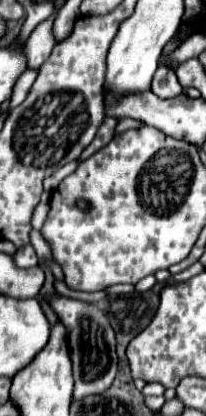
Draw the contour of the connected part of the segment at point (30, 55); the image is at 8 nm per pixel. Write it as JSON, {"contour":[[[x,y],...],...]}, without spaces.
{"contour":[[[54,16],[40,22],[38,28],[34,28],[30,38],[26,40],[26,44],[24,44],[26,68],[38,70],[46,62],[46,58],[50,56],[50,52],[52,52],[52,48],[56,44],[56,40],[52,36],[52,22],[54,22]]]}

